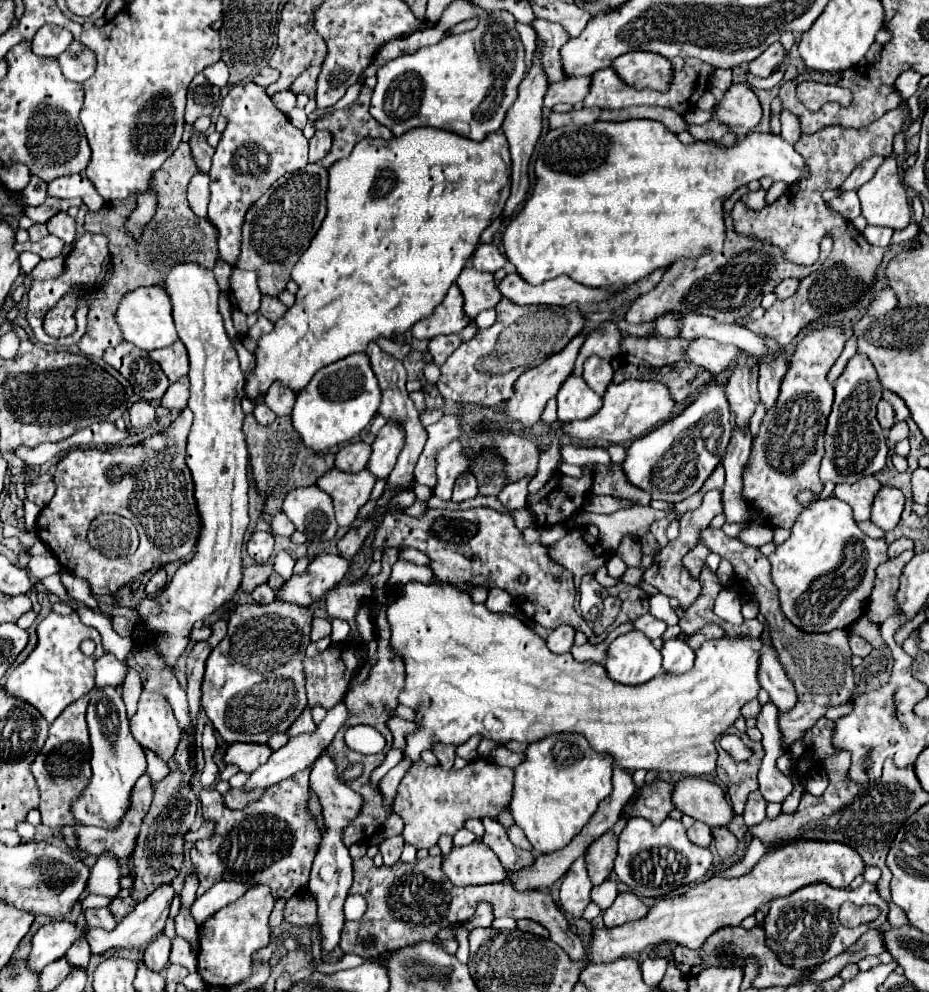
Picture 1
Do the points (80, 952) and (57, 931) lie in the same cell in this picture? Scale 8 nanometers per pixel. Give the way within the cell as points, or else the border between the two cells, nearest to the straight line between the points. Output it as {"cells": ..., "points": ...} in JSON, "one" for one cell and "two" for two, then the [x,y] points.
{"cells":"two","points":[[66,955],[66,952],[68,952],[68,950],[72,947],[72,944],[75,941],[83,940],[84,938],[86,938]]}

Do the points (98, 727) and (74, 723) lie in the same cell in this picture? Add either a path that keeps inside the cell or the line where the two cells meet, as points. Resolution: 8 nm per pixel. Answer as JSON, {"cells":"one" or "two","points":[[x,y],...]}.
{"cells":"two","points":[[72,804],[88,788],[89,781],[92,779],[90,762],[91,742],[85,719],[91,698],[90,694]]}

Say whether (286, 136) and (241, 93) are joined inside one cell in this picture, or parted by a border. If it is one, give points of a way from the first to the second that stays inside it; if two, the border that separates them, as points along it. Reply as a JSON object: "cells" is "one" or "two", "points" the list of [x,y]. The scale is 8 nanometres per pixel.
{"cells":"one","points":[[278,137],[252,107]]}

